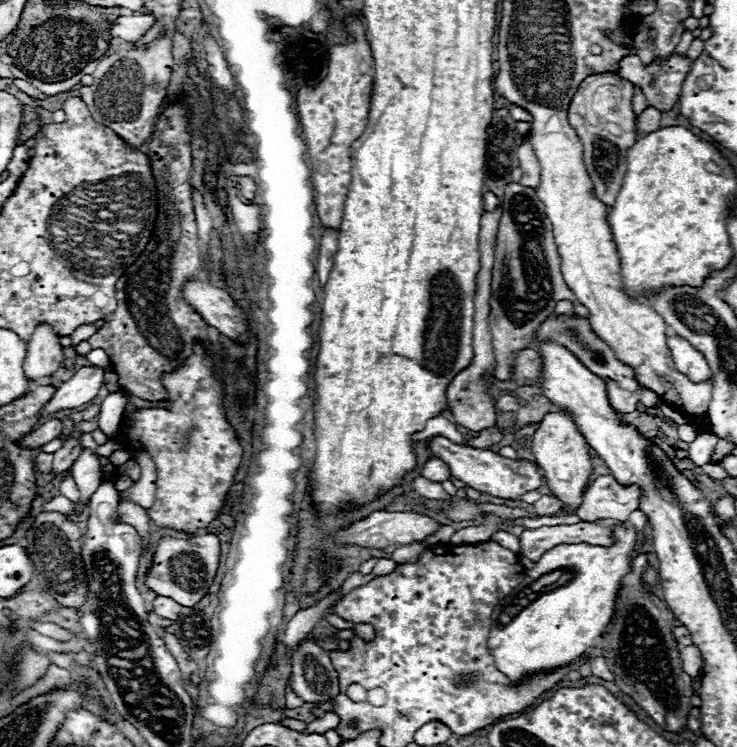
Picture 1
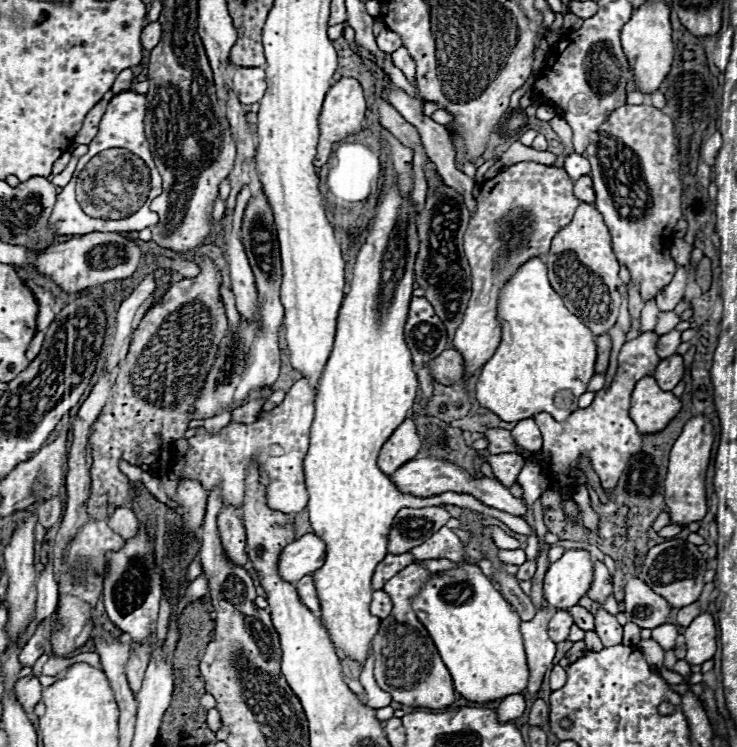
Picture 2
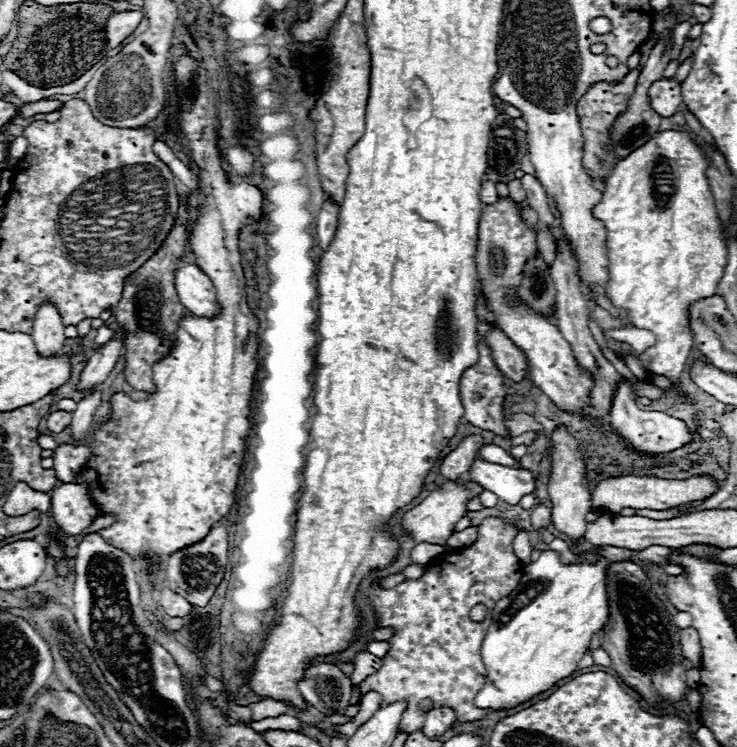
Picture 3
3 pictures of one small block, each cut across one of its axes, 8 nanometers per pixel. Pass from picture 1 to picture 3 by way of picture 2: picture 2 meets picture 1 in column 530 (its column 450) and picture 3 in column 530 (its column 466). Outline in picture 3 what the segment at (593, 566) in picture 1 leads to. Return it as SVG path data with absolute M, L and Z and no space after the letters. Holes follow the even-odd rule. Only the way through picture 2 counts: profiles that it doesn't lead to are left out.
M546 550L536 562L526 564L516 590L498 600L492 608L492 624L482 642L482 660L486 666L486 684L476 694L474 704L484 710L504 710L528 702L540 692L552 688L558 680L570 676L584 656L590 638L608 620L608 598L604 592L606 558L598 564L562 564L558 552Z

